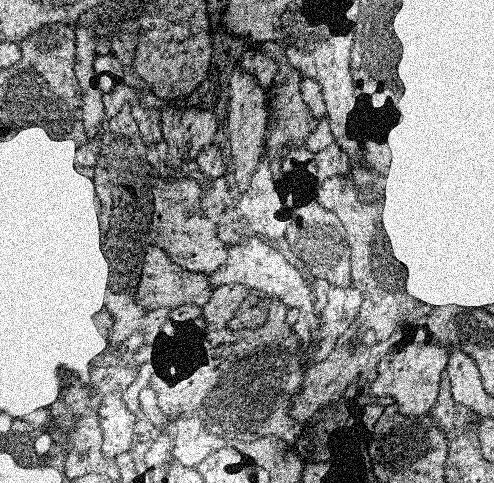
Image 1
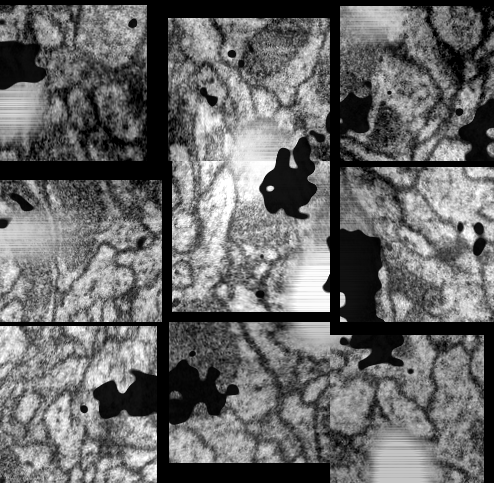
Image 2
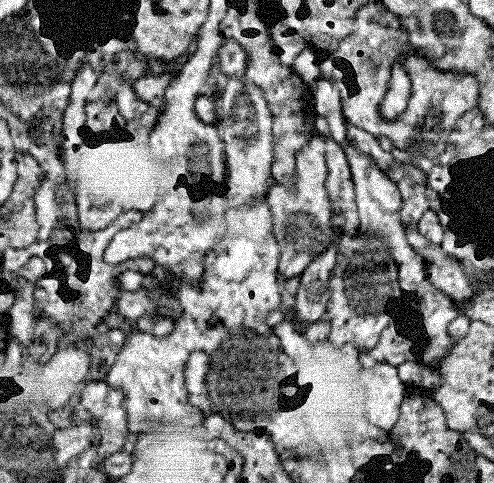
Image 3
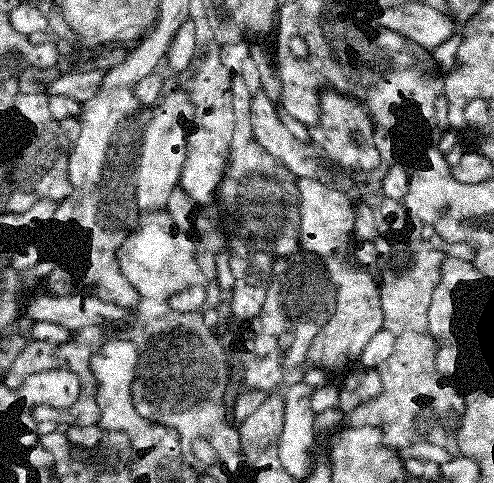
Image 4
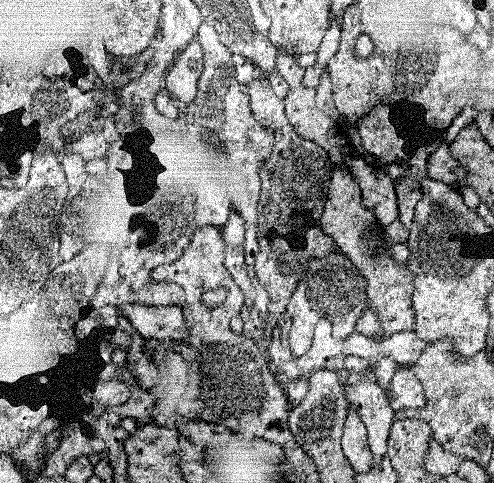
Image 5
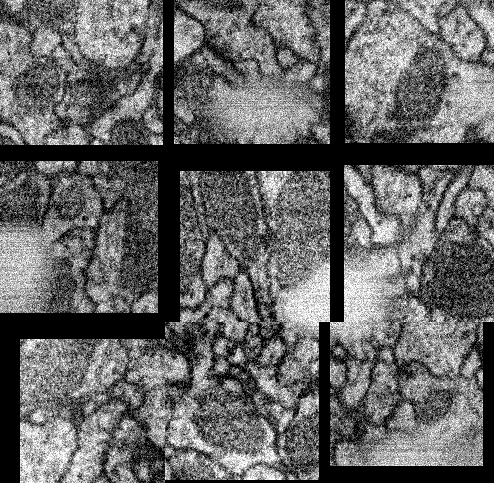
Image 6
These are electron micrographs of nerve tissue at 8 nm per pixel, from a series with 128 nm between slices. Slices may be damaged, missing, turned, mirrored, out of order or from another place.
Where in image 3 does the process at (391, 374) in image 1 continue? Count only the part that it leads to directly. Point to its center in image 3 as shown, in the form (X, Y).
(385, 396)

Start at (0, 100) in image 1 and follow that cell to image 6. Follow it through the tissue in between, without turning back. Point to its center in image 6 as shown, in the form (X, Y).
(19, 90)

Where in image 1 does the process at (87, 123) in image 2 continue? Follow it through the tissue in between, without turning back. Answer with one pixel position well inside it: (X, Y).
(149, 124)

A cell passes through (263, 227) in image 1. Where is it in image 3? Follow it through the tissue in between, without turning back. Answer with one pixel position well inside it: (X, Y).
(252, 383)

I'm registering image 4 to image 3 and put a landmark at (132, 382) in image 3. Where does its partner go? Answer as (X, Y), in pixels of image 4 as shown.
(36, 376)

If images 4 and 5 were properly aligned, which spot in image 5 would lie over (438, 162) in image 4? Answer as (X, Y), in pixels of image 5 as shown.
(475, 131)

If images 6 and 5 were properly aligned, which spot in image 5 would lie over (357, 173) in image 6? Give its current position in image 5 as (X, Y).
(348, 141)

